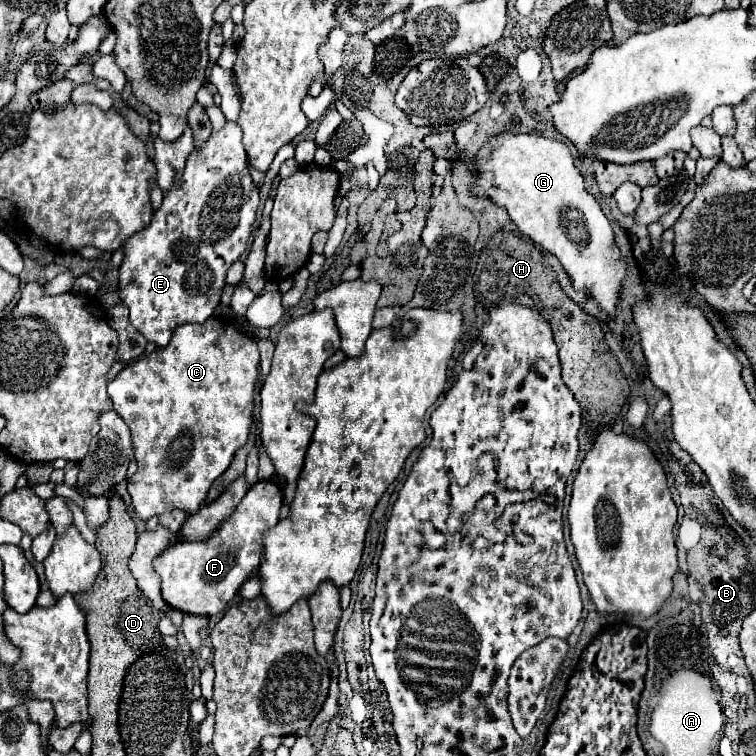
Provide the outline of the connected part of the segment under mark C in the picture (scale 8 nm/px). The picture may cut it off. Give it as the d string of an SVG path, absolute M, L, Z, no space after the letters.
M210 317L202 325L178 325L166 347L156 347L152 353L128 363L116 379L108 383L114 411L130 427L136 449L138 471L128 483L134 515L148 521L170 509L182 509L188 515L200 509L214 479L228 469L234 453L248 441L258 375L260 355L256 341L242 335L236 327L228 327L222 319Z

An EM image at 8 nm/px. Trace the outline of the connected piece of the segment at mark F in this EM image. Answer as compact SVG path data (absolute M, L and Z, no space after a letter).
M258 481L248 489L234 513L208 537L184 539L178 535L176 543L154 559L154 571L160 575L164 601L182 613L206 617L222 613L240 585L256 573L262 555L262 533L278 523L280 507L280 487L270 481Z

